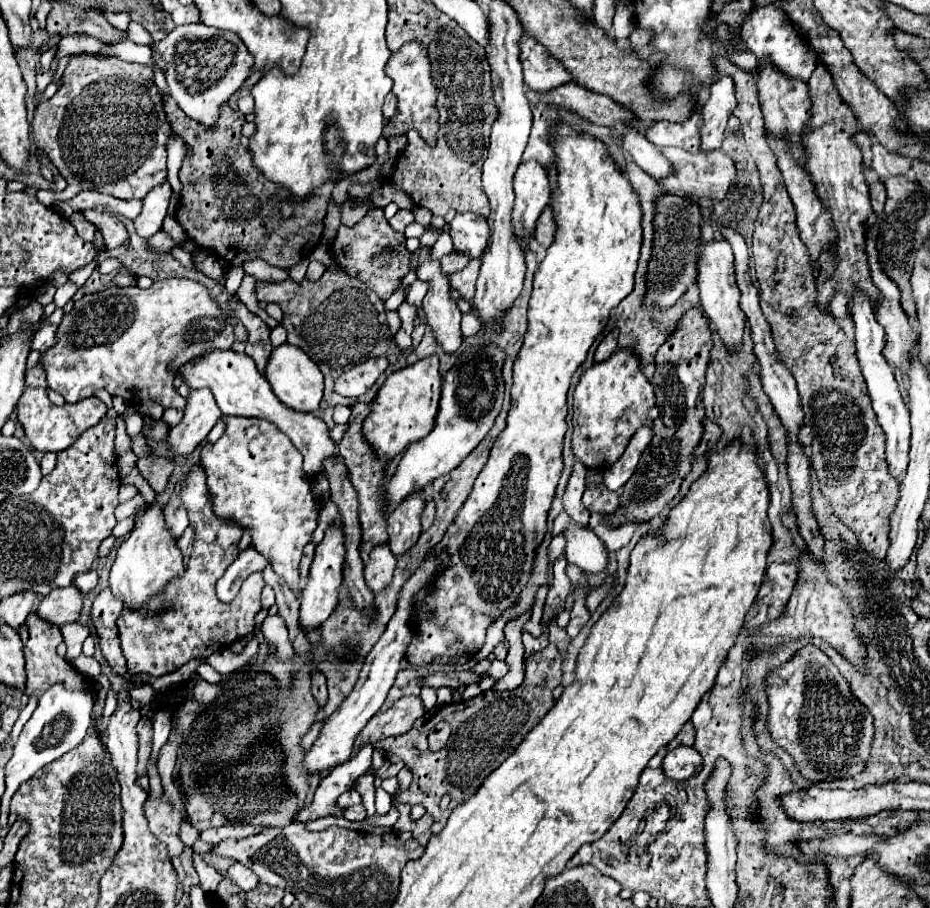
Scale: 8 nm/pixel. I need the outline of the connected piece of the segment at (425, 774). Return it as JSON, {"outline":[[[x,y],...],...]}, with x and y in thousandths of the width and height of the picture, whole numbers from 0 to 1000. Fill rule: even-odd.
{"outline":[[[595,710],[575,719],[567,728],[567,741],[562,754],[554,761],[530,763],[528,759],[517,763],[506,772],[487,772],[476,776],[453,803],[442,803],[442,807],[412,814],[402,825],[413,833],[427,831],[435,838],[435,845],[444,851],[444,860],[438,871],[429,876],[431,884],[455,887],[459,895],[472,904],[481,906],[483,895],[498,882],[502,882],[522,860],[522,856],[532,849],[562,816],[562,812],[586,790],[595,779],[595,759],[603,752],[603,724]],[[470,794],[481,794],[485,798],[485,812],[474,827],[457,827],[457,816],[461,803]],[[476,876],[485,878],[481,893],[474,893],[472,882]]]}

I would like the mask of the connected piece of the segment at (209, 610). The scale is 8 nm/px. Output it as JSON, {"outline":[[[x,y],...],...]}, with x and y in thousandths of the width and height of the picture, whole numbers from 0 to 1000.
{"outline":[[[214,512],[205,514],[201,536],[197,536],[195,550],[203,565],[203,580],[192,591],[199,629],[197,635],[190,635],[182,642],[177,657],[167,657],[167,662],[162,662],[162,671],[175,671],[175,666],[180,666],[180,675],[165,680],[162,675],[149,675],[149,671],[132,671],[126,684],[130,715],[137,726],[137,739],[141,741],[141,757],[147,757],[147,748],[143,748],[143,743],[147,741],[158,741],[162,746],[180,743],[184,739],[190,739],[205,726],[220,728],[231,717],[242,715],[251,706],[272,697],[274,677],[281,673],[281,649],[285,646],[281,631],[268,633],[261,640],[257,655],[248,664],[238,664],[231,655],[233,638],[257,611],[255,598],[261,585],[255,578],[248,578],[246,574],[235,574],[229,567],[223,547],[220,521]]]}

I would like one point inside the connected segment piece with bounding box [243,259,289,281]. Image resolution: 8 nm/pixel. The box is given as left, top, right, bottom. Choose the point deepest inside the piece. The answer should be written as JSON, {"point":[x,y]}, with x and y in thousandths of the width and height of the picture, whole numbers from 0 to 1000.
{"point":[280,296]}

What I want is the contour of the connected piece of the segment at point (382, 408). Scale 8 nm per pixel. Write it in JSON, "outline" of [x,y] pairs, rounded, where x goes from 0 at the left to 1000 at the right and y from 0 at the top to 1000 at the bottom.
{"outline":[[[463,391],[446,398],[425,411],[420,411],[414,424],[408,428],[403,442],[399,444],[399,455],[390,466],[390,479],[410,503],[425,503],[435,497],[442,486],[455,483],[463,477],[463,468],[468,468],[468,455],[472,453],[472,393]]]}

